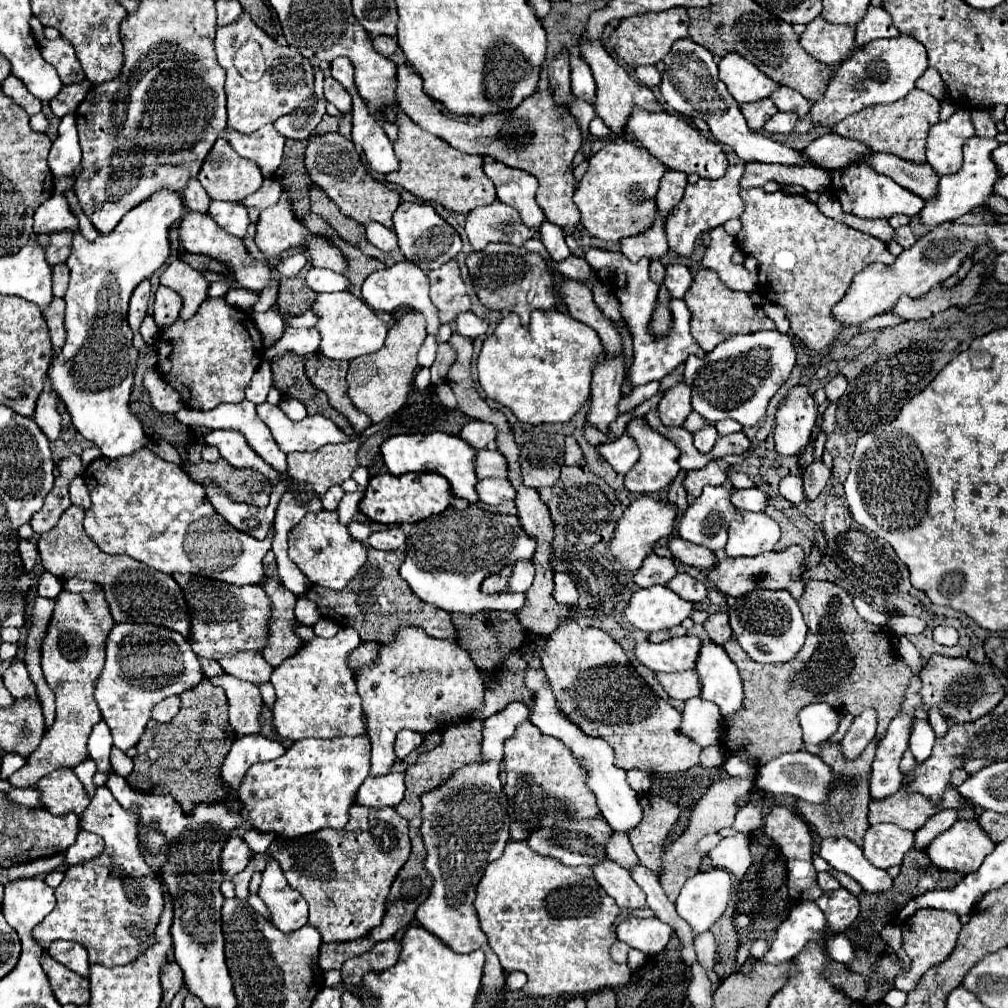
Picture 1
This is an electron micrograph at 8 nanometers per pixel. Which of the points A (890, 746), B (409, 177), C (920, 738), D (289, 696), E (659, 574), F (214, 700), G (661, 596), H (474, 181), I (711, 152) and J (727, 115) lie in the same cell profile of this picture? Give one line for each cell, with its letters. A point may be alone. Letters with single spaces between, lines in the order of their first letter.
A
B H
C
D
E
F
G
I
J

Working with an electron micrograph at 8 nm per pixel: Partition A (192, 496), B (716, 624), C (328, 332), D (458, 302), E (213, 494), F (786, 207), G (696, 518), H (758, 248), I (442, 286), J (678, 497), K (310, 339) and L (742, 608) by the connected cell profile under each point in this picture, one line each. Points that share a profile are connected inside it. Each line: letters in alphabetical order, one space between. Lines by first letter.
A
B
C
D I
E
F H
G
J
K
L

